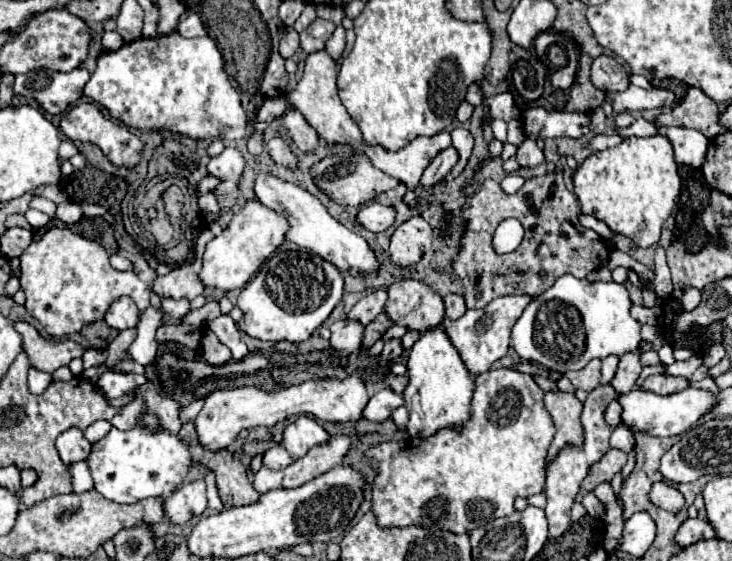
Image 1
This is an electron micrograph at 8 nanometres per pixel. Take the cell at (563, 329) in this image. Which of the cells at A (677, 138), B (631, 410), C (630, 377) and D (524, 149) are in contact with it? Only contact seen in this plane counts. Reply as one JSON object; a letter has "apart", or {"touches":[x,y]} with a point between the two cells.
{"A":"apart","B":"apart","C":{"touches":[630,350]},"D":"apart"}

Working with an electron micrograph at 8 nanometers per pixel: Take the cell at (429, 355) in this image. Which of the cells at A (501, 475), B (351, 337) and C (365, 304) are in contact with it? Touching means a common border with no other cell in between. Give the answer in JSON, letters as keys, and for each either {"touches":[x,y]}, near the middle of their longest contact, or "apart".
{"A":{"touches":[453,428]},"B":"apart","C":"apart"}

